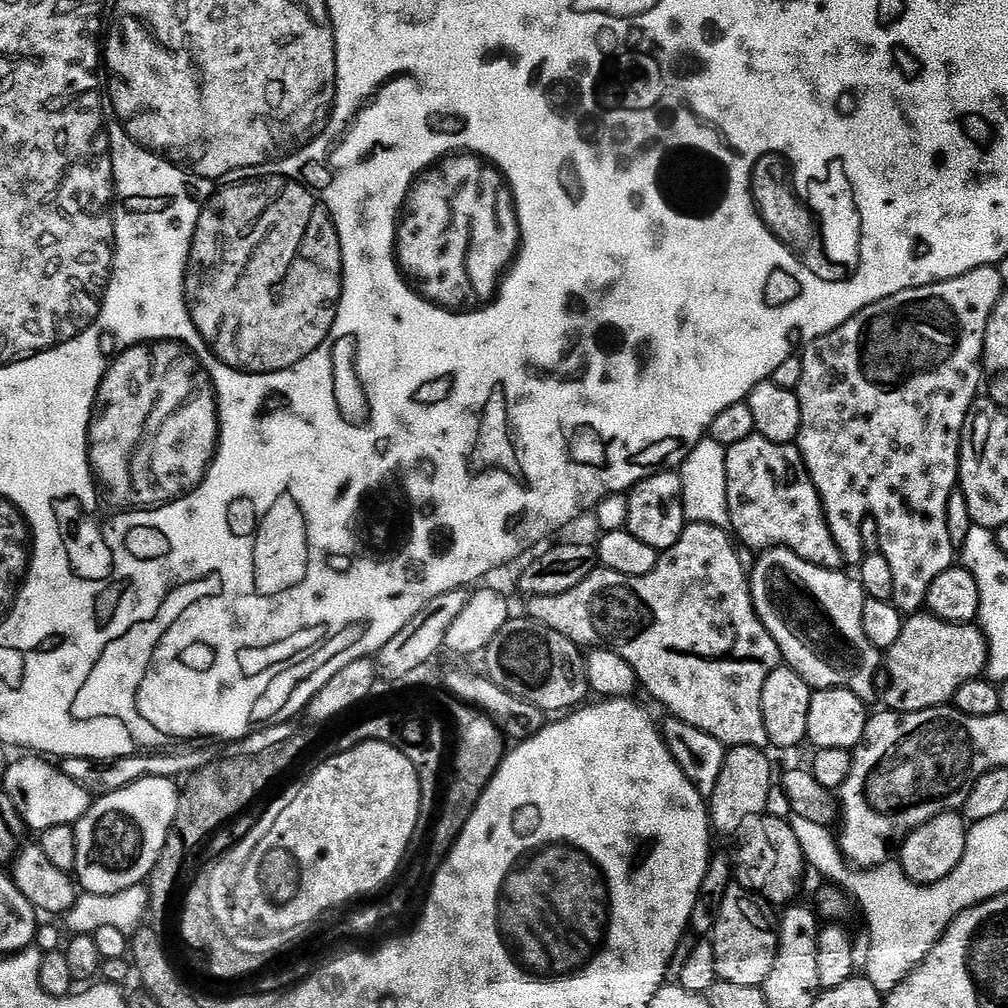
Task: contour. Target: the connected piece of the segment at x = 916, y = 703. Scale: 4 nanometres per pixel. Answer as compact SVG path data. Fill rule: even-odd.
M931 614L909 615L902 626L902 634L898 634L898 642L886 652L888 689L882 692L883 707L890 712L907 714L947 705L962 682L975 680L985 671L987 660L988 645L979 627L971 623L951 624Z

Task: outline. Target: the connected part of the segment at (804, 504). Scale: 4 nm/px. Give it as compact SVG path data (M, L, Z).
M753 434L740 442L727 445L726 458L726 502L730 510L731 531L741 545L768 544L788 548L798 558L823 568L839 569L842 550L832 541L824 508L812 486L812 480L804 469L800 453L792 444L770 442L764 436Z

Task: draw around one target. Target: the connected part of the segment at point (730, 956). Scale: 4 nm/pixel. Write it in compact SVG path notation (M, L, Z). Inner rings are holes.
M732 882L724 889L724 897L719 905L710 929L717 977L726 982L735 982L738 986L759 988L774 966L778 943L777 929L773 921L772 924L768 921L768 912L764 909L765 901L743 885Z

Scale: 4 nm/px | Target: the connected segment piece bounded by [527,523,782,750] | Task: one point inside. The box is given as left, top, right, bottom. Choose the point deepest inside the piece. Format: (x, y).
(688, 629)

